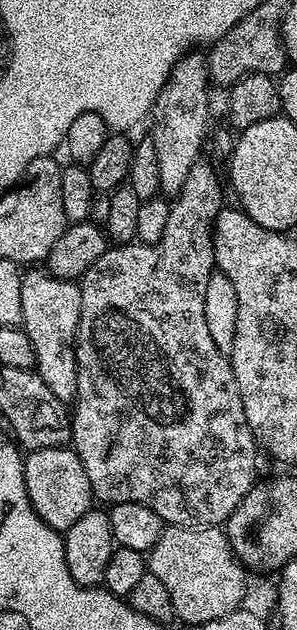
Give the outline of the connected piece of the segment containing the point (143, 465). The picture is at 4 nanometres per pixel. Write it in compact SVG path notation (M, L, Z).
M196 164L185 176L185 184L179 194L174 195L171 202L169 220L165 224L165 232L161 240L150 244L115 244L83 273L79 282L81 292L81 316L75 337L75 355L77 356L77 392L73 409L70 411L71 440L75 455L85 468L85 476L89 476L92 495L103 504L132 502L145 504L145 508L153 508L164 523L173 526L215 526L226 523L226 520L241 504L241 500L257 481L255 475L255 450L257 443L255 434L245 420L245 408L241 404L241 396L237 388L237 380L233 376L233 368L228 355L223 354L215 344L213 336L209 336L209 328L205 324L205 284L209 284L209 276L215 266L215 247L211 244L211 236L215 218L224 209L223 186L211 166Z

